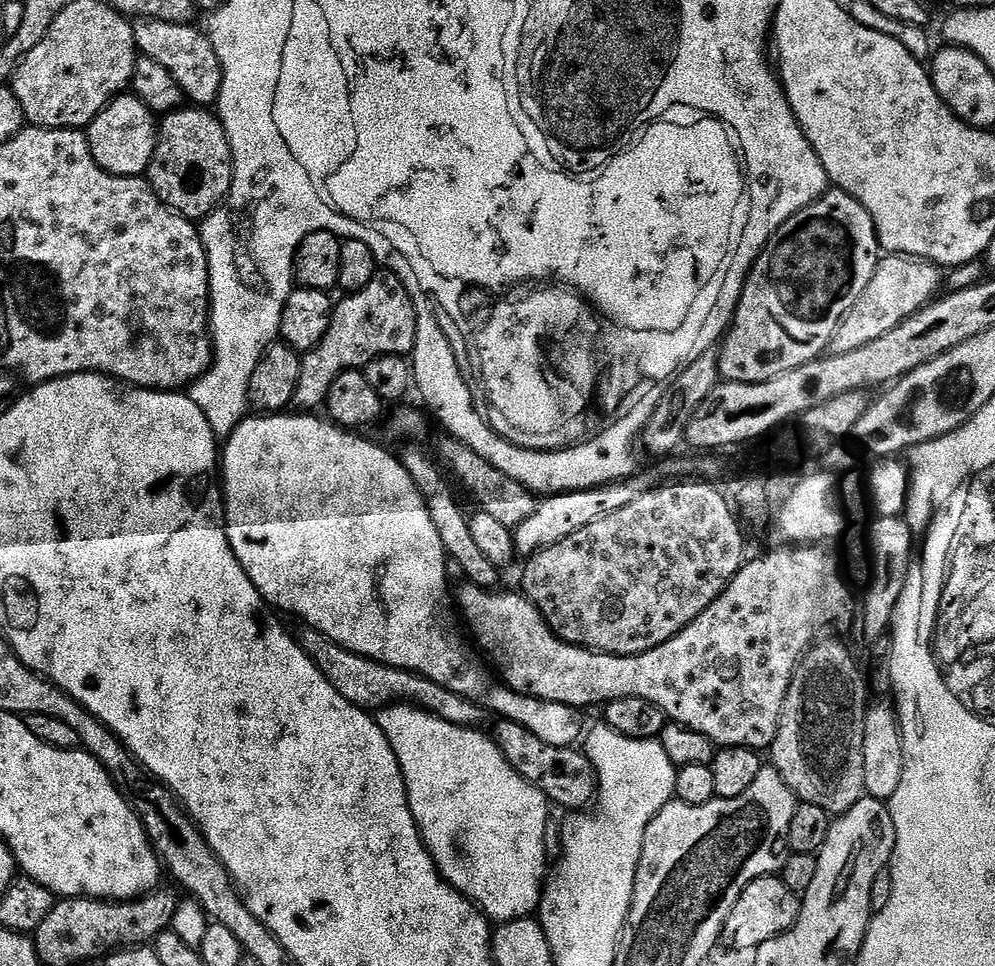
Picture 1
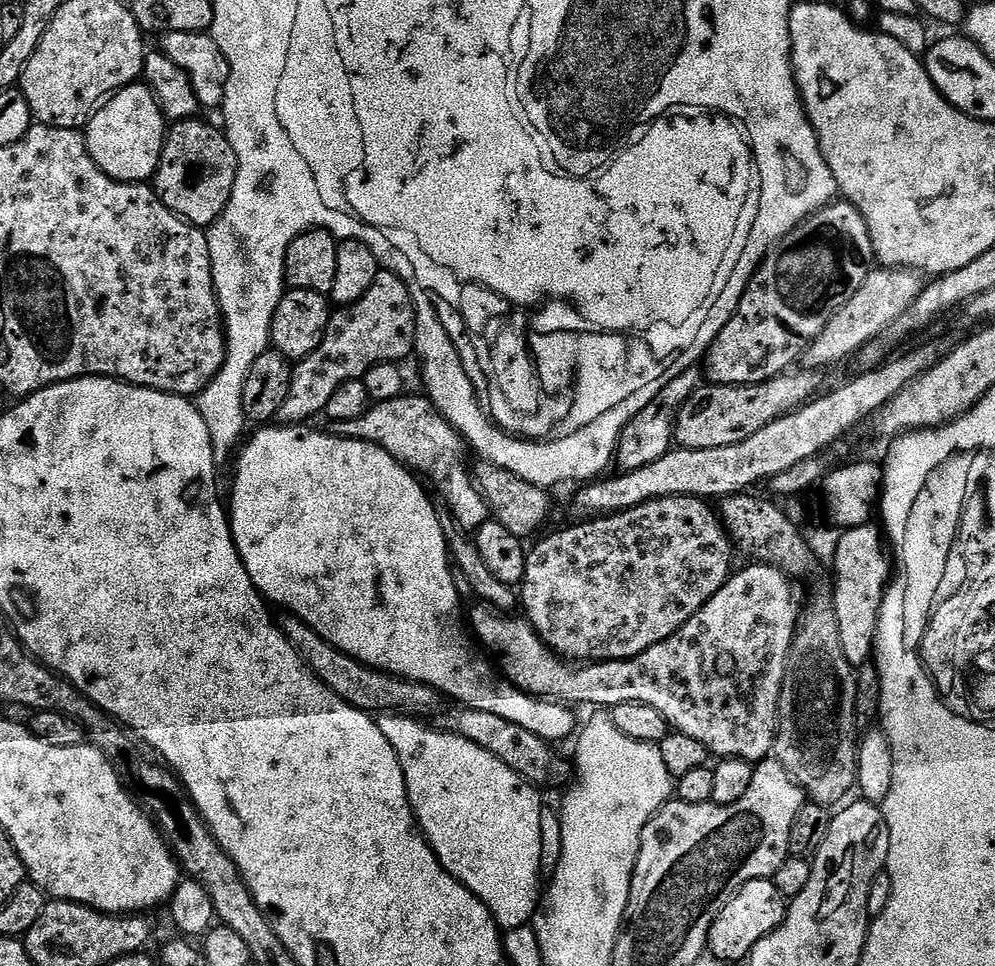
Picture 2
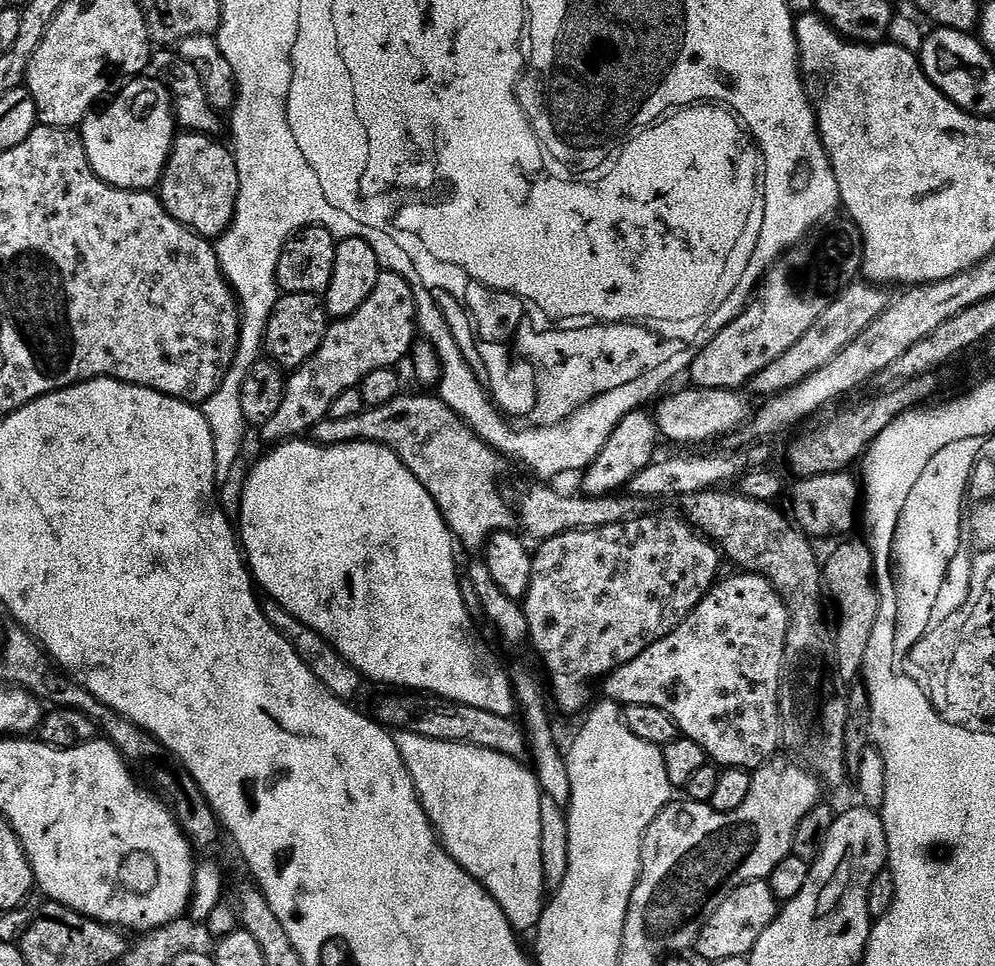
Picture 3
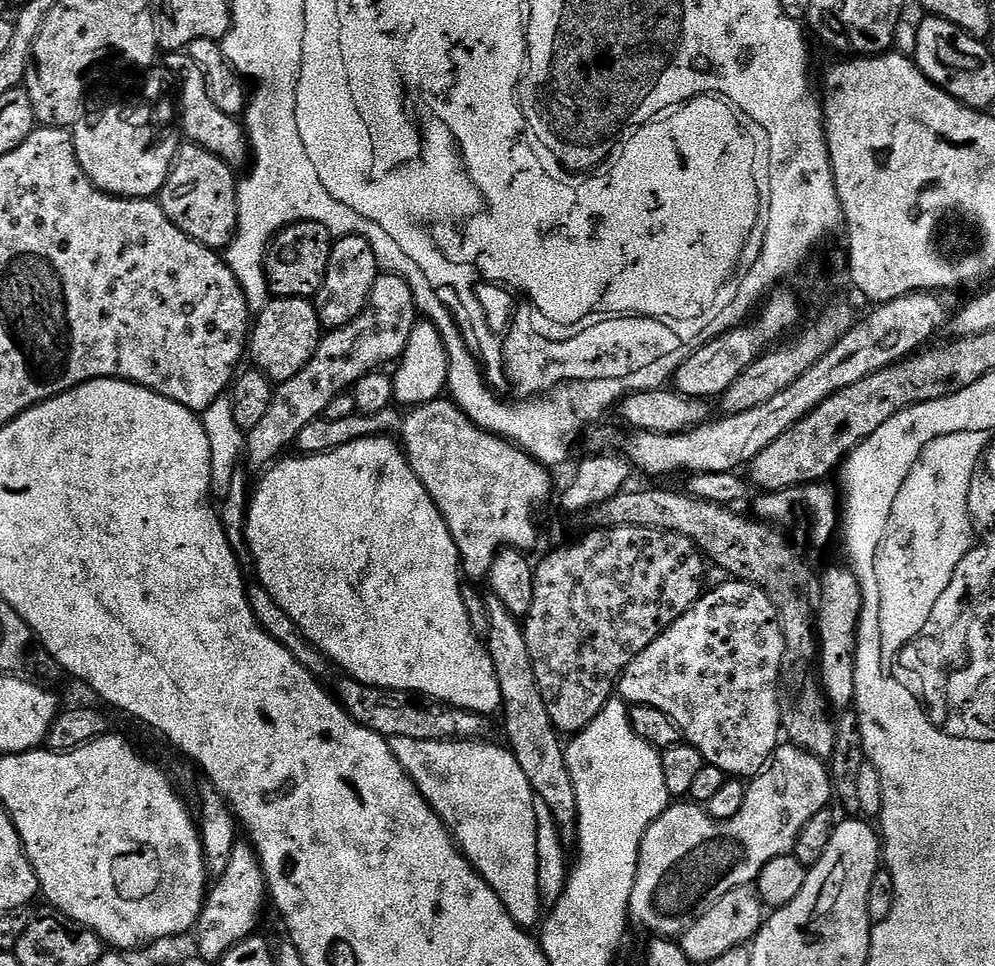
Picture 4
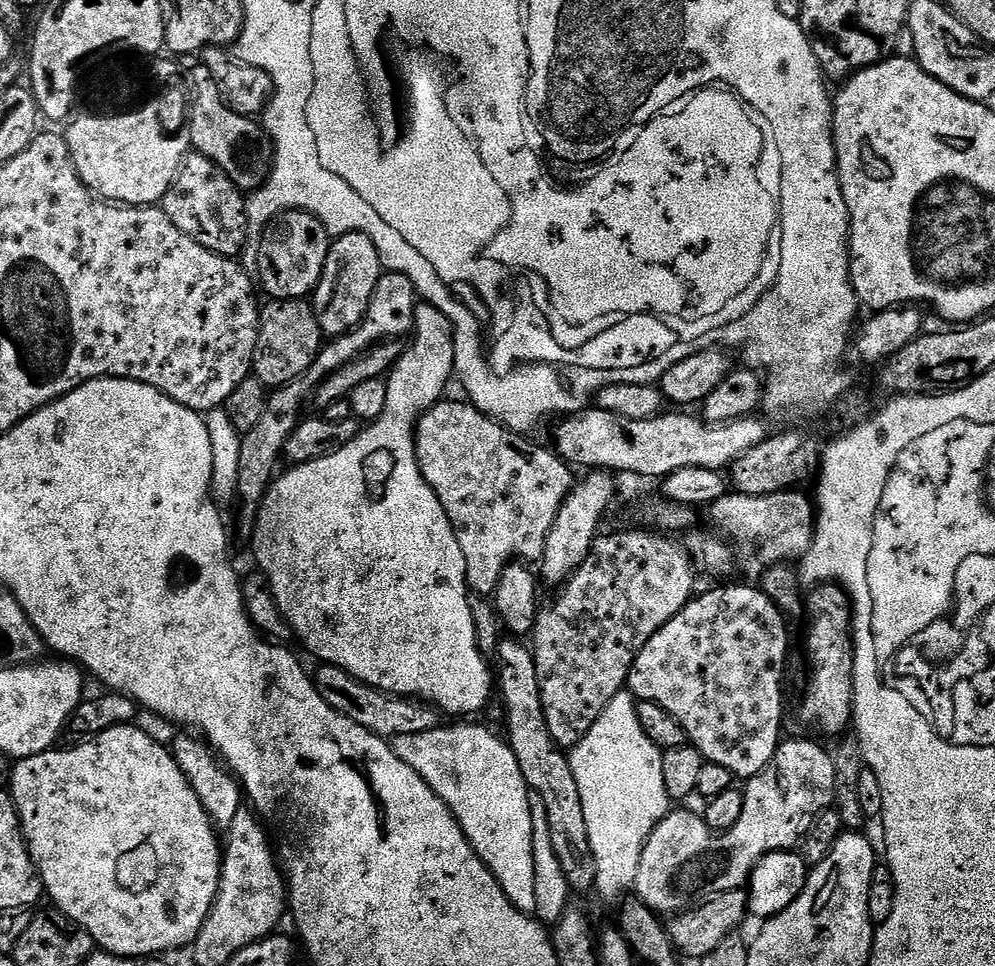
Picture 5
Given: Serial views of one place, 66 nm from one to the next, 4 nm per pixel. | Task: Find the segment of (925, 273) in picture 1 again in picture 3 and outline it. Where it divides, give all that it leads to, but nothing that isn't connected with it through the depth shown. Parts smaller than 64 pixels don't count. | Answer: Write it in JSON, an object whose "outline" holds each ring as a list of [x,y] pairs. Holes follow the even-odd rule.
{"outline":[[[853,282],[841,288],[839,296],[832,299],[830,306],[826,306],[826,314],[822,314],[822,318],[818,318],[818,322],[814,322],[814,326],[810,326],[810,330],[806,330],[806,334],[790,350],[786,350],[786,354],[782,354],[782,358],[777,358],[766,366],[766,370],[754,374],[750,385],[751,395],[759,398],[776,396],[790,390],[790,386],[798,386],[802,378],[810,378],[814,370],[822,370],[830,358],[842,354],[842,350],[846,350],[846,346],[850,346],[850,342],[854,342],[858,334],[862,334],[862,330],[874,322],[874,318],[888,309],[890,296],[884,292],[887,291],[883,287],[871,282]]]}

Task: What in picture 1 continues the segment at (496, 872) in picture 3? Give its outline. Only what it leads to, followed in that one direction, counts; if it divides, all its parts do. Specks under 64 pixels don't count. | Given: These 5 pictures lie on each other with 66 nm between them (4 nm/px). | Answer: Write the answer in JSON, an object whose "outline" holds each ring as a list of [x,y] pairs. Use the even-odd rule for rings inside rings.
{"outline":[[[392,704],[388,708],[381,708],[379,712],[375,713],[374,719],[376,725],[382,730],[382,734],[386,734],[386,738],[398,758],[398,766],[402,770],[408,805],[414,814],[414,822],[419,826],[420,836],[424,840],[424,845],[428,847],[428,853],[436,863],[436,868],[441,876],[452,876],[452,880],[456,880],[456,889],[462,895],[467,896],[488,917],[489,921],[495,922],[497,925],[509,924],[512,920],[531,917],[539,909],[540,893],[544,891],[546,883],[544,867],[550,860],[549,852],[544,849],[546,826],[550,823],[550,816],[548,816],[550,801],[544,791],[541,788],[535,788],[530,782],[526,782],[526,778],[522,778],[522,774],[518,774],[518,770],[514,770],[514,766],[510,766],[510,762],[502,754],[495,739],[489,733],[487,736],[486,733],[480,732],[484,730],[463,728],[462,726],[454,726],[450,722],[442,722],[442,718],[434,718],[414,704]],[[456,848],[468,848],[468,860],[464,860],[464,856],[456,856]]]}

